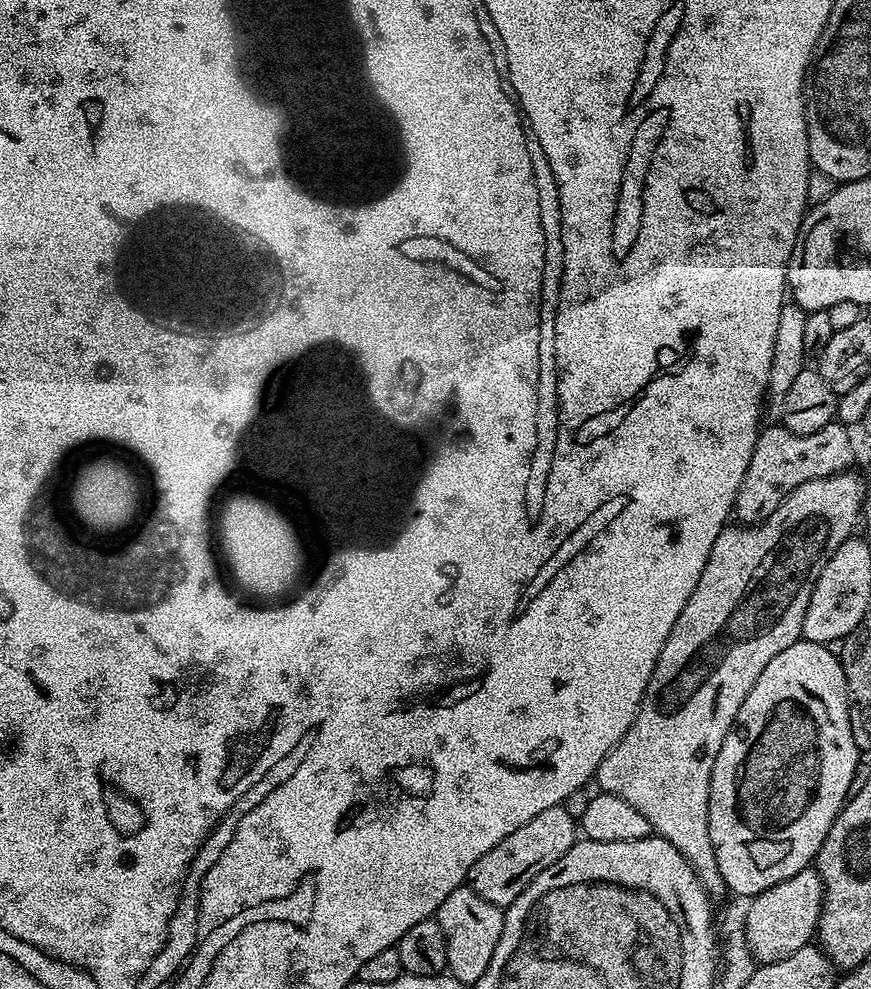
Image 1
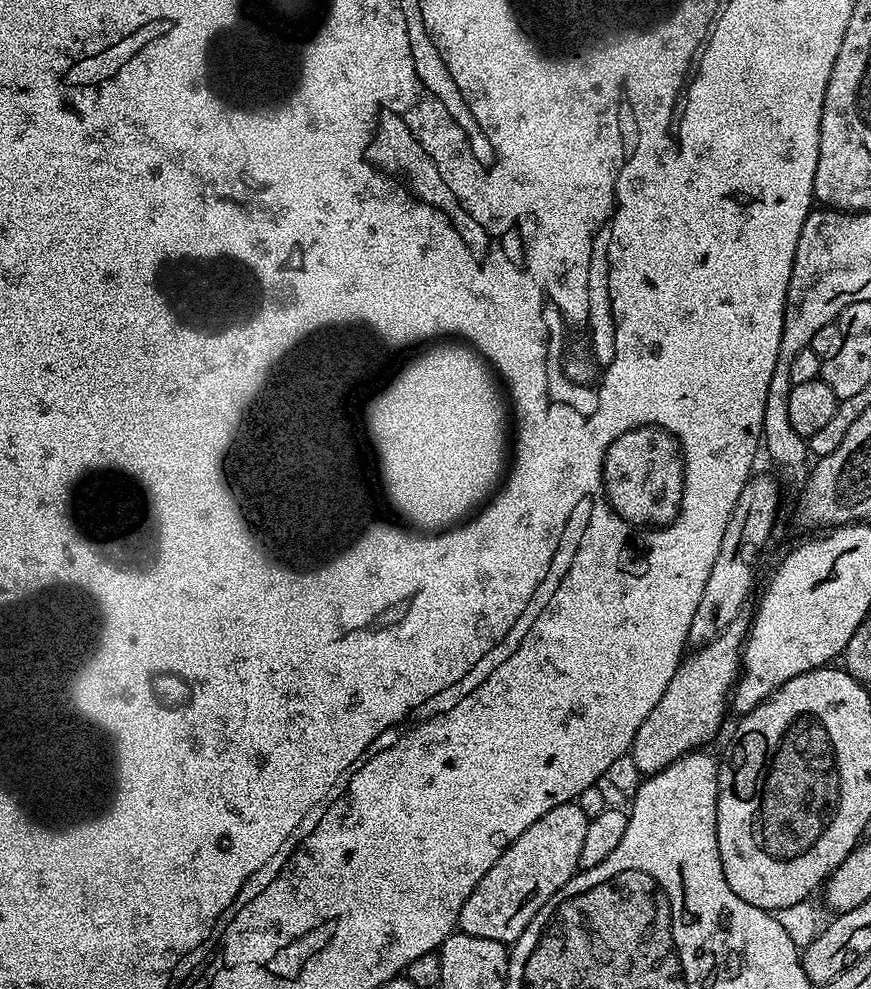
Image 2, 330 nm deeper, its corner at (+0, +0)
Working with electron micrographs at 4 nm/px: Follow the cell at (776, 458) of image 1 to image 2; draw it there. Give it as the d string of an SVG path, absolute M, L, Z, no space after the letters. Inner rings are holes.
M753 475L738 498L738 506L734 506L734 514L730 514L726 534L722 534L722 546L718 546L718 558L714 558L714 570L710 570L706 590L702 590L698 610L694 610L694 618L690 622L689 645L709 644L722 634L722 630L726 630L726 626L730 626L730 622L741 619L743 612L740 611L756 580L756 559L772 536L776 511L780 508L780 488L776 485L777 477L773 476Z

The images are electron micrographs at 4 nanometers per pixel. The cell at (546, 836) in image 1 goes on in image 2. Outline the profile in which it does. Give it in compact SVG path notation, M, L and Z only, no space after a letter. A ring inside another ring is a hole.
M573 802L554 806L534 826L522 830L502 858L486 870L486 878L474 886L470 898L466 898L460 911L459 931L474 934L474 938L494 938L494 942L515 944L522 930L530 926L534 914L576 875L587 825L586 814Z

